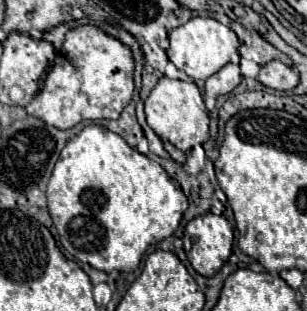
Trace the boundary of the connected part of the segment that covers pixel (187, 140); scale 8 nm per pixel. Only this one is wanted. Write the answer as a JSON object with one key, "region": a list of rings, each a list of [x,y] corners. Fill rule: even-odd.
{"region":[[[161,78],[145,100],[147,124],[157,132],[161,140],[169,140],[183,152],[189,152],[199,144],[205,144],[209,138],[209,110],[203,102],[203,92],[195,82],[181,82]]]}

